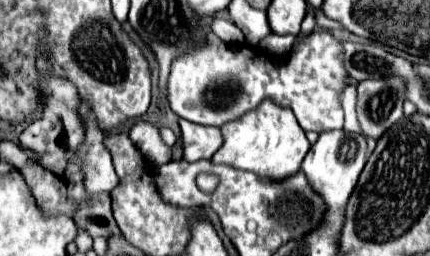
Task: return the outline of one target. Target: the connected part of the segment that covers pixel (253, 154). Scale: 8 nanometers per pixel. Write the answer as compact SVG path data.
M265 98L255 110L249 110L249 114L243 114L243 118L223 124L221 132L223 146L211 158L215 164L229 164L233 168L251 170L257 176L271 180L283 180L295 174L311 146L303 128L297 124L293 110L279 106L269 98Z

